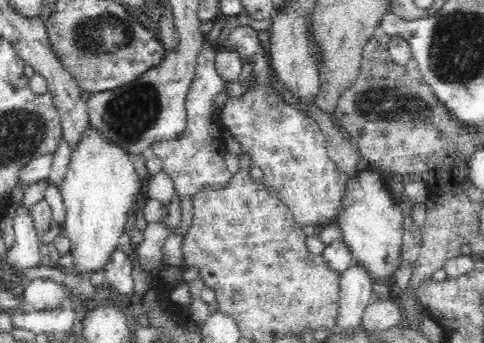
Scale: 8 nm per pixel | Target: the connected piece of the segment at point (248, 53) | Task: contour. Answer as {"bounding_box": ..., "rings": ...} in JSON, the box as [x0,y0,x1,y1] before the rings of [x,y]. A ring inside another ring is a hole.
{"bounding_box":[219,26,354,226],"rings":[[[247,26],[233,29],[229,38],[224,41],[222,48],[236,51],[243,63],[250,61],[253,64],[250,75],[256,81],[241,97],[232,97],[227,100],[223,110],[219,111],[224,128],[237,142],[242,144],[242,150],[249,154],[252,165],[262,169],[262,182],[279,195],[280,200],[292,211],[295,221],[300,226],[329,223],[338,214],[347,183],[354,174],[340,171],[329,157],[326,148],[327,142],[317,121],[307,117],[306,113],[295,109],[293,105],[287,105],[279,91],[271,84],[272,59],[261,46],[258,32],[255,29]]]}

